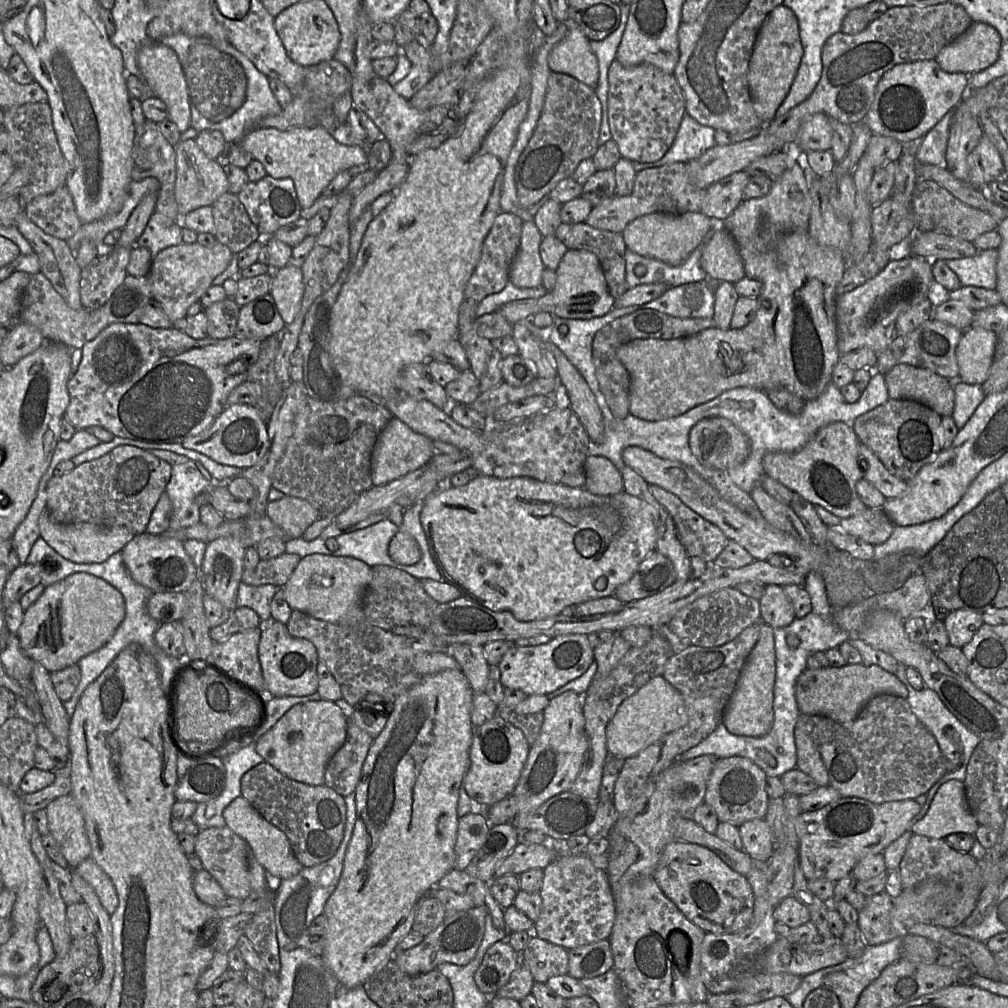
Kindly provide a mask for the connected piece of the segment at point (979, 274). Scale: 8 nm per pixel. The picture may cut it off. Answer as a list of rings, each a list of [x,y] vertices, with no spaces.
[[[998,249],[981,250],[976,255],[946,260],[945,264],[956,273],[962,286],[996,289]]]

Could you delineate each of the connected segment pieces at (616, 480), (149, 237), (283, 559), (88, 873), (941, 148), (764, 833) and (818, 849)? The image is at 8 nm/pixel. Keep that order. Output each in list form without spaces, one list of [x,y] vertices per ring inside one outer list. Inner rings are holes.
[[[587,456],[583,465],[586,481],[584,489],[594,495],[609,496],[623,491],[620,471],[607,458]]]
[[[153,212],[135,245],[147,248],[154,258],[161,250],[182,243],[182,228],[159,212]]]
[[[287,552],[275,558],[261,559],[255,568],[244,570],[241,582],[250,586],[272,584],[281,588],[288,581],[300,559],[297,554]]]
[[[93,858],[85,859],[73,871],[79,874],[95,890],[105,910],[110,915],[113,914],[119,904],[115,886],[111,878]]]
[[[949,110],[943,118],[919,141],[916,152],[917,164],[945,166],[950,126],[954,110]]]
[[[753,819],[738,827],[744,851],[758,863],[767,863],[774,852],[775,839],[765,819]]]
[[[840,797],[821,809],[801,812],[795,820],[795,830],[798,837],[798,863],[805,878],[827,879],[836,883],[846,877],[860,860],[871,854],[881,853],[910,830],[912,819],[920,812],[921,807],[914,799],[876,804],[857,797]]]

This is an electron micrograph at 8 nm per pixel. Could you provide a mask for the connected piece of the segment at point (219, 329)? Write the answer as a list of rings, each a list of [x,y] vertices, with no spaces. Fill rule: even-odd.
[[[232,297],[215,302],[204,311],[208,320],[208,338],[226,339],[235,336],[240,306]]]

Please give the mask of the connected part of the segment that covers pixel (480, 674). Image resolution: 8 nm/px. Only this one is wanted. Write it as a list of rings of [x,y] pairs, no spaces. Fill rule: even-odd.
[[[453,644],[447,652],[458,663],[474,693],[485,692],[489,680],[489,663],[484,655],[483,646]]]

